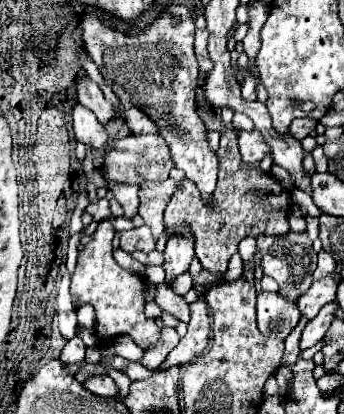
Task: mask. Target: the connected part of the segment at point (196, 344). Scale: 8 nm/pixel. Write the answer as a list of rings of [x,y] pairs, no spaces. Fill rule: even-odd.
[[[199,296],[197,302],[189,304],[189,308],[191,308],[191,322],[189,322],[187,336],[181,338],[181,342],[171,350],[167,360],[159,366],[161,370],[189,364],[195,356],[199,356],[205,350],[209,342],[209,316],[207,316],[205,298]]]

